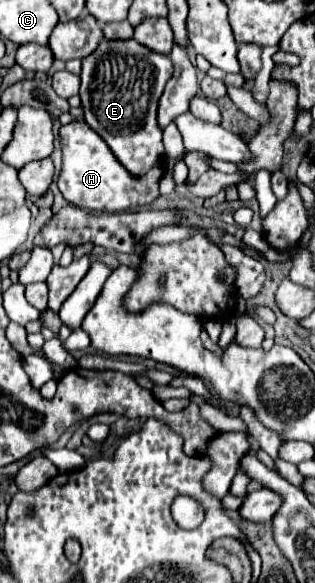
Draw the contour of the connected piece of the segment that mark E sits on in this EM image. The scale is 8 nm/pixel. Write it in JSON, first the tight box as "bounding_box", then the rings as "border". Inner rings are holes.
{"bounding_box":[81,38,171,178],"border":[[[103,38],[93,54],[83,60],[81,72],[81,104],[85,122],[107,142],[115,158],[135,178],[141,178],[165,158],[161,130],[157,124],[157,104],[167,84],[167,74],[161,62],[171,62],[169,56],[155,54],[139,42],[113,42]]]}

